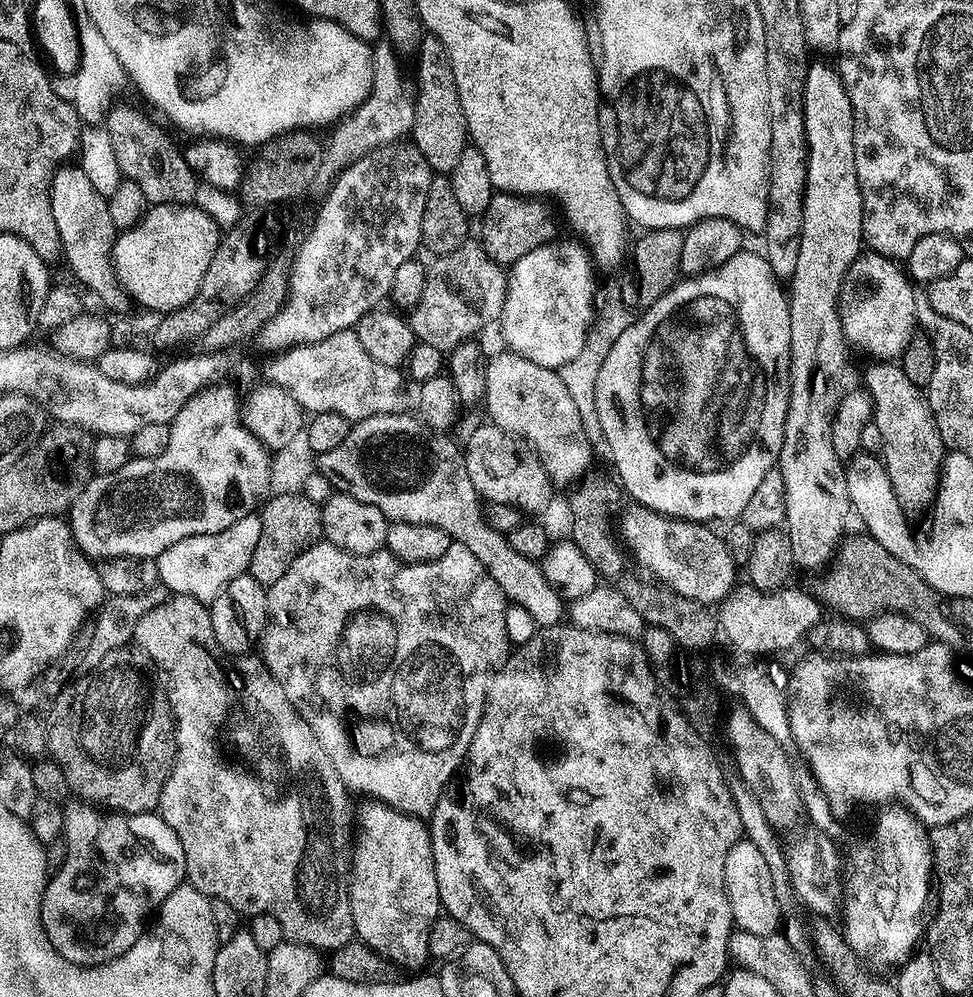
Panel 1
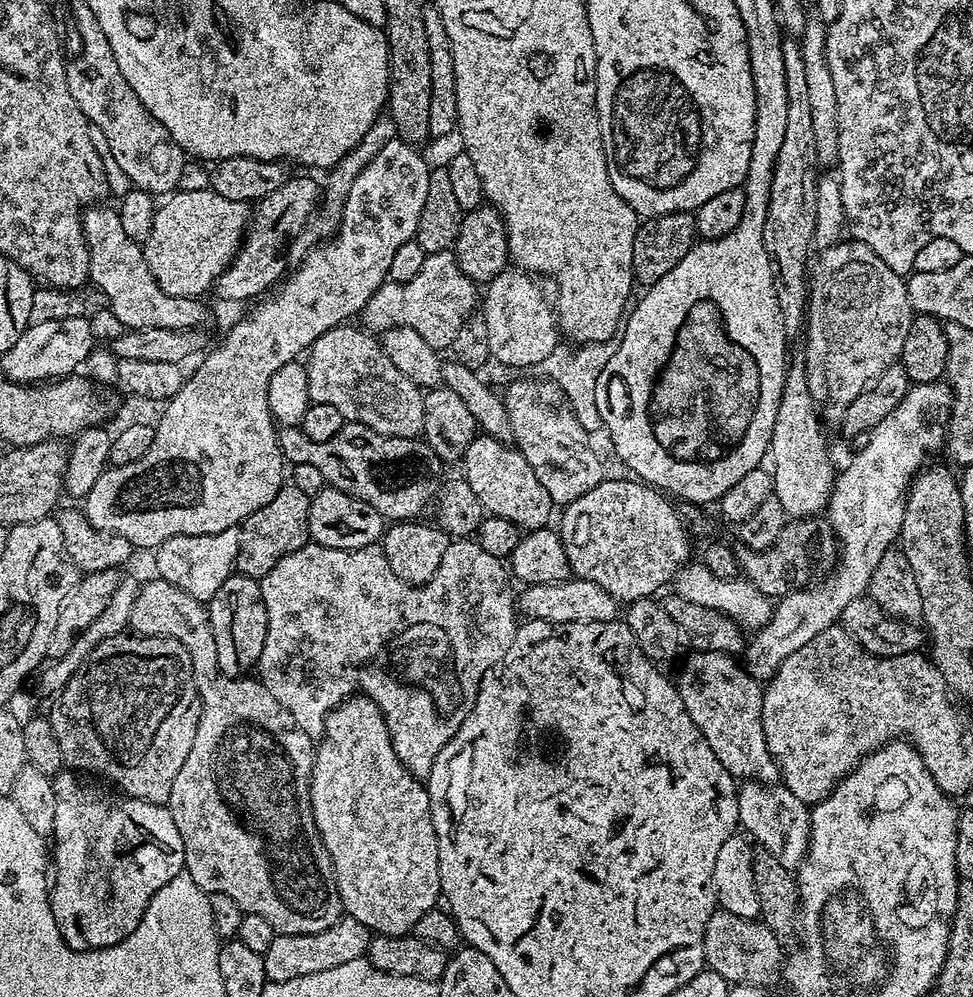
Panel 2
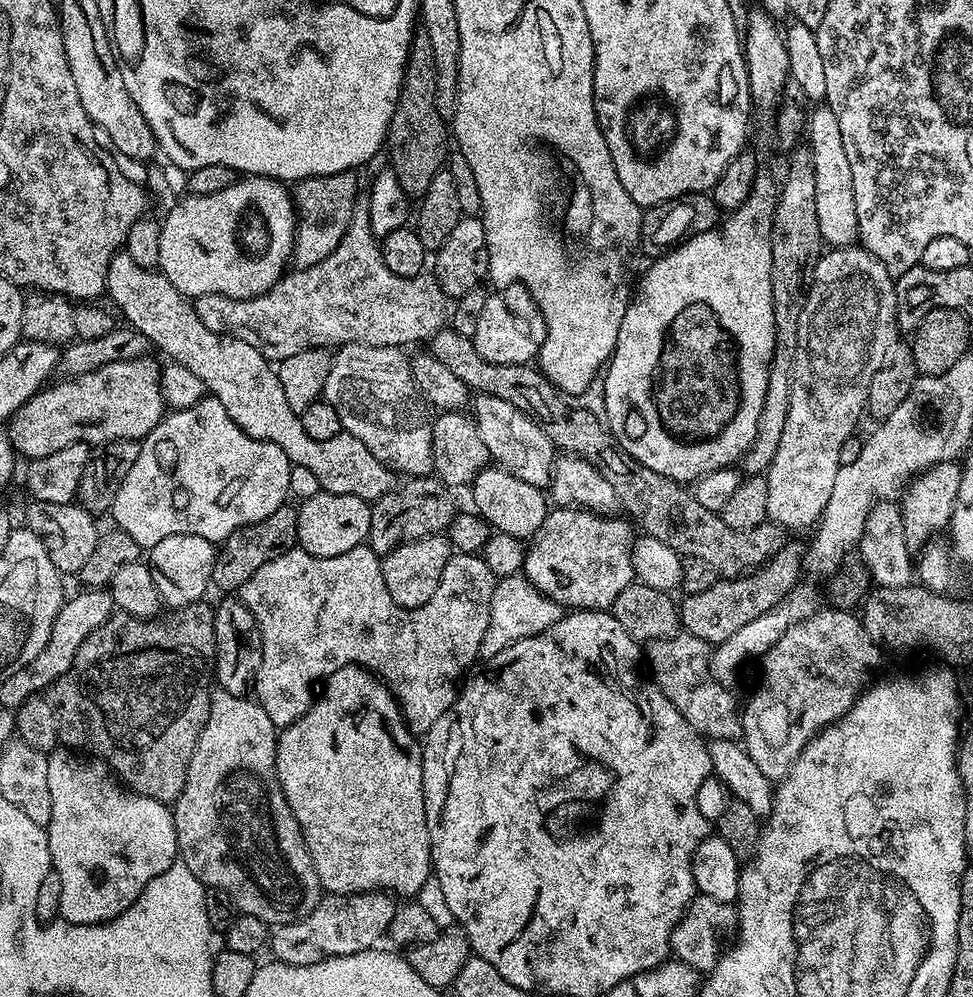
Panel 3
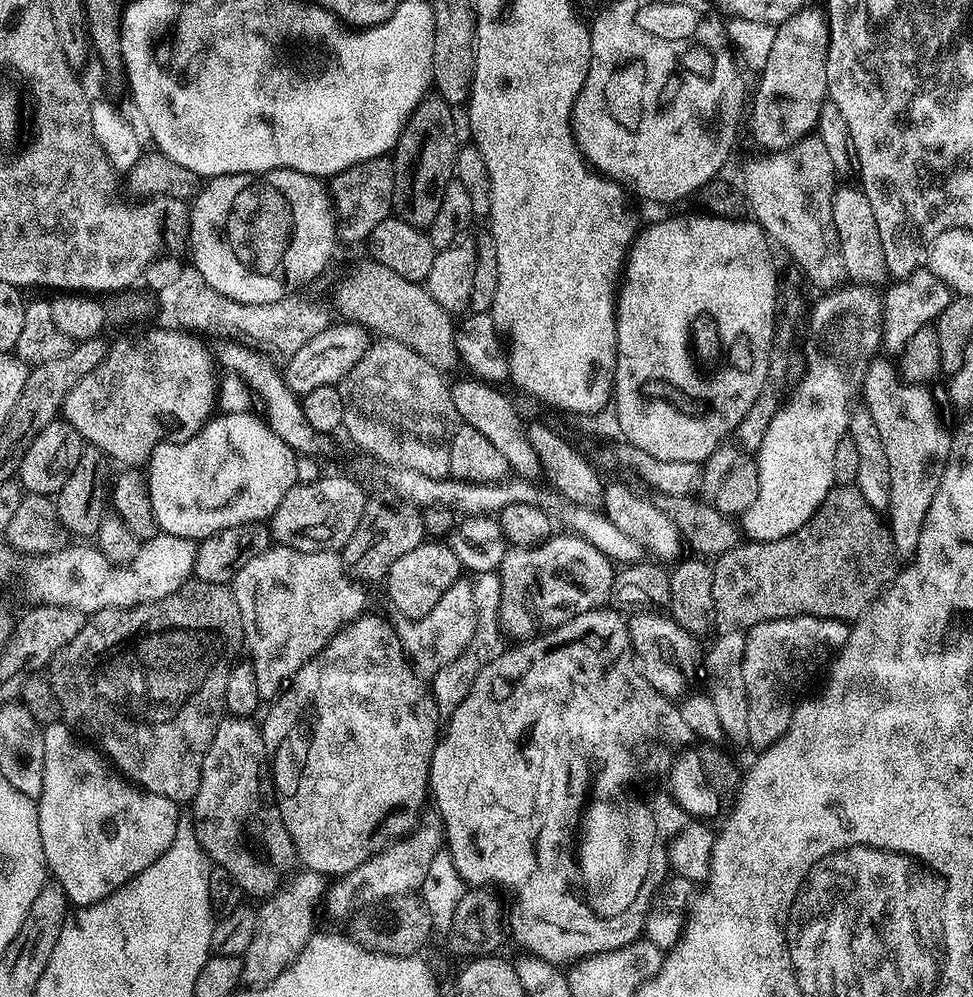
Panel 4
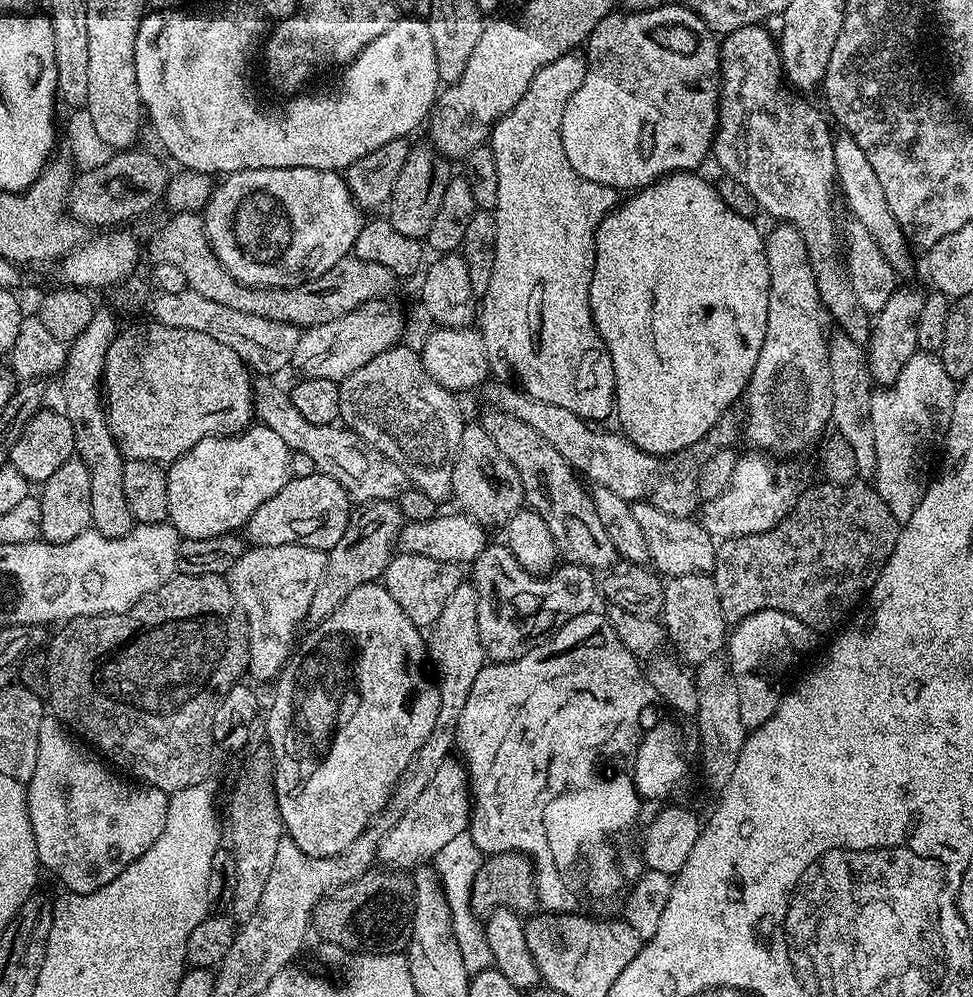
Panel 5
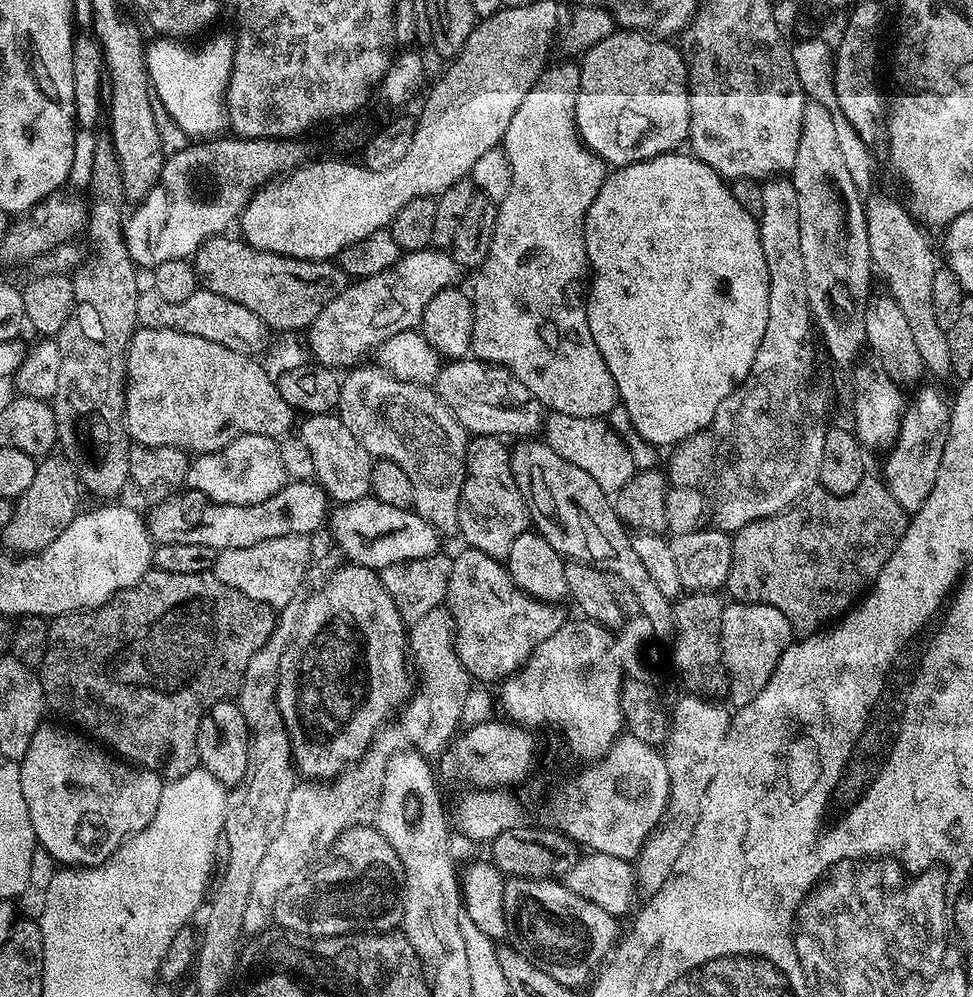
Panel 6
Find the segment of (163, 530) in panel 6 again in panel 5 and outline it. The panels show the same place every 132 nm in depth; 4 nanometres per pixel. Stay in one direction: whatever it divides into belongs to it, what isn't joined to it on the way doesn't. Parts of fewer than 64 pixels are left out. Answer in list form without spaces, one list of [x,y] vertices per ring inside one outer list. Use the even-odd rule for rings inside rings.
[[[315,472],[310,478],[290,478],[274,498],[262,502],[262,506],[250,514],[242,532],[247,543],[258,548],[301,544],[327,550],[346,534],[353,507],[352,500],[338,482],[324,473]]]

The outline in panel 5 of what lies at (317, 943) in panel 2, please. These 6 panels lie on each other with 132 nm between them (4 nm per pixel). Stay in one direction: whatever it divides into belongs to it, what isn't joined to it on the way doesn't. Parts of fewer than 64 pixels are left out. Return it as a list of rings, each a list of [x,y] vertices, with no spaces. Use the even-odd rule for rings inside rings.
[[[455,759],[444,760],[442,766],[434,770],[434,778],[430,778],[426,790],[414,798],[410,810],[406,810],[400,821],[381,835],[380,844],[376,847],[376,860],[384,863],[381,865],[385,869],[415,869],[435,858],[446,842],[469,831],[472,818],[470,781],[463,763]]]

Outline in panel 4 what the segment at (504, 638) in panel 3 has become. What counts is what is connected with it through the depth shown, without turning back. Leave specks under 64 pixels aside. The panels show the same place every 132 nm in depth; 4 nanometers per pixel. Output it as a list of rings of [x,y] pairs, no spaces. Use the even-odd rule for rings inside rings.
[[[481,572],[475,577],[473,588],[476,598],[476,629],[474,638],[466,646],[466,650],[450,665],[445,667],[438,676],[433,677],[430,684],[432,697],[436,699],[440,710],[441,717],[452,717],[456,708],[470,694],[470,686],[474,686],[474,678],[494,658],[498,658],[506,651],[504,644],[505,629],[502,627],[500,620],[500,603],[502,602],[502,586],[500,578],[496,572]]]

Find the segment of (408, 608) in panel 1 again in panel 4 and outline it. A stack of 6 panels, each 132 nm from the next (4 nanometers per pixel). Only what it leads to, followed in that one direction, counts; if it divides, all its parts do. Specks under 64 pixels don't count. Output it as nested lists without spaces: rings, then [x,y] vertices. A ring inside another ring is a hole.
[[[273,546],[258,554],[258,558],[250,558],[250,562],[238,570],[230,587],[242,614],[246,648],[252,651],[252,672],[256,675],[254,692],[261,701],[275,700],[306,662],[314,659],[345,627],[365,615],[364,592],[359,586],[339,551],[303,552],[297,548]],[[467,578],[455,580],[442,594],[442,602],[430,610],[423,620],[419,621],[418,628],[424,631],[424,640],[418,633],[412,632],[408,640],[413,644],[412,652],[410,648],[410,660],[418,669],[419,675],[424,678],[438,676],[441,671],[466,650],[466,646],[474,638],[476,629],[476,598],[473,588],[473,581]]]

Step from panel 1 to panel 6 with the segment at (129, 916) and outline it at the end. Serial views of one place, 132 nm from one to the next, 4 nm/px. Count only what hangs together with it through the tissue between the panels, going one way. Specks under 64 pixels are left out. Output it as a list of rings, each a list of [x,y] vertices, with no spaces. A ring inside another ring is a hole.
[[[45,722],[40,725],[34,738],[30,738],[30,750],[26,750],[26,754],[18,761],[20,795],[26,798],[30,822],[41,849],[44,851],[45,848],[57,860],[57,865],[93,868],[111,858],[133,832],[150,826],[150,818],[154,818],[154,810],[158,810],[158,798],[162,798],[165,781],[157,772],[133,766],[109,754],[91,739],[64,728],[55,728],[51,722]]]

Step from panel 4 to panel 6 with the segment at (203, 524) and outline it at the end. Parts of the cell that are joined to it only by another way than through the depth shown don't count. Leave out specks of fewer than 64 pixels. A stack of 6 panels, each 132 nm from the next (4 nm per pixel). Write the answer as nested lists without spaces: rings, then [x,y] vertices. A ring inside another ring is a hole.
[[[250,434],[230,442],[220,452],[205,452],[189,463],[187,487],[208,496],[216,504],[246,506],[254,502],[266,502],[284,485],[289,483],[286,466],[282,466],[280,445],[271,436]]]

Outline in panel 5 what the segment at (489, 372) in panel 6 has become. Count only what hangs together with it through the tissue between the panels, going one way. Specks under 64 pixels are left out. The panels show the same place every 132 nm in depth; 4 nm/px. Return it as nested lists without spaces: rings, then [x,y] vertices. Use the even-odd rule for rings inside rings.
[[[485,383],[482,388],[485,398],[492,403],[489,405],[501,412],[512,412],[514,418],[526,422],[526,426],[534,426],[534,430],[538,430],[538,434],[542,434],[542,438],[546,438],[546,442],[550,442],[550,446],[554,446],[554,450],[558,450],[558,454],[562,454],[562,458],[566,458],[569,466],[589,485],[606,486],[606,490],[629,502],[643,501],[651,493],[662,471],[661,461],[634,446],[627,436],[619,431],[607,432],[604,426],[583,420],[563,406],[535,400],[527,392],[512,389],[508,384],[492,383]]]

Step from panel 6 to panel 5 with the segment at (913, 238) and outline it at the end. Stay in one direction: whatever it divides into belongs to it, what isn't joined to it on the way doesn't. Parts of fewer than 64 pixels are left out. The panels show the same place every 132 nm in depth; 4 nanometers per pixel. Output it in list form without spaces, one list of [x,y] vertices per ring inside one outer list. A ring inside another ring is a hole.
[[[845,132],[833,137],[834,164],[837,187],[842,190],[849,215],[856,221],[860,221],[862,226],[870,234],[873,234],[875,242],[883,256],[891,262],[893,268],[902,272],[909,264],[908,252],[910,245],[904,236],[904,232],[898,226],[897,220],[890,214],[889,207],[886,206],[886,198],[879,185],[878,178],[875,177],[874,170],[871,169],[870,162],[866,159],[865,151],[856,143],[854,138]]]

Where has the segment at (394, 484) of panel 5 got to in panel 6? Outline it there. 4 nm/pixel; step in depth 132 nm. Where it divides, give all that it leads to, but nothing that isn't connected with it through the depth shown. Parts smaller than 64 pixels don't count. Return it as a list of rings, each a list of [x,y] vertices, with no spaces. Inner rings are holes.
[[[307,415],[299,423],[298,435],[313,455],[317,481],[335,503],[358,501],[371,493],[370,476],[375,464],[374,457],[347,429],[339,415]]]

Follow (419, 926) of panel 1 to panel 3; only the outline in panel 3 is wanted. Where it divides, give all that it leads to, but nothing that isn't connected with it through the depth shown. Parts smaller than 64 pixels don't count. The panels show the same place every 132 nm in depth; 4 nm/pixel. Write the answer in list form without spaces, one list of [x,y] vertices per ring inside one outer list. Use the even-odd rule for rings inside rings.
[[[359,666],[330,674],[306,714],[277,735],[276,781],[302,830],[325,893],[353,896],[356,892],[391,890],[397,897],[412,898],[430,877],[433,866],[424,805],[424,765],[412,740],[413,733],[408,731],[391,691]]]

